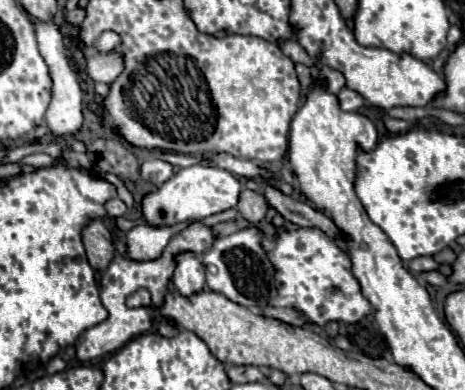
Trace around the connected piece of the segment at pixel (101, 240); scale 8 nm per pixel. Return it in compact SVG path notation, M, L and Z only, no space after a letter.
M94 219L84 231L82 231L82 241L86 247L86 255L88 255L88 263L104 273L106 265L110 265L112 257L114 257L114 243L112 243L112 235L106 229L106 225L100 219Z

